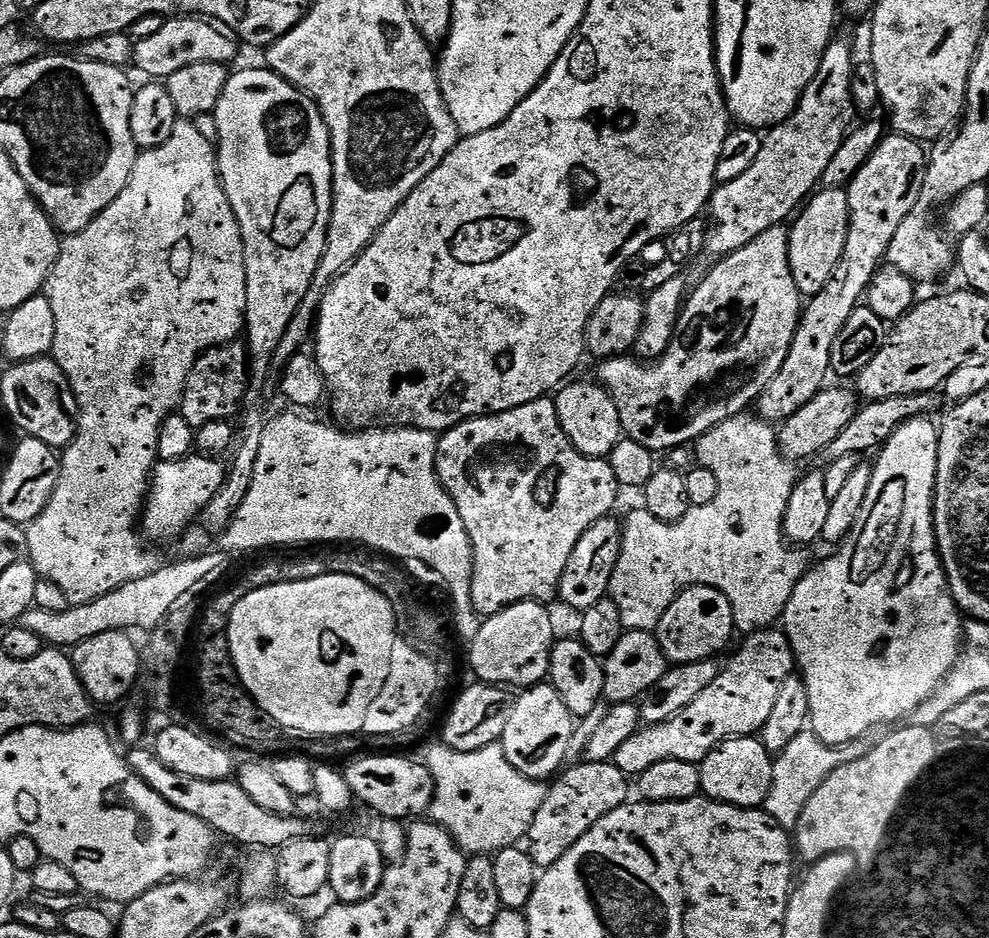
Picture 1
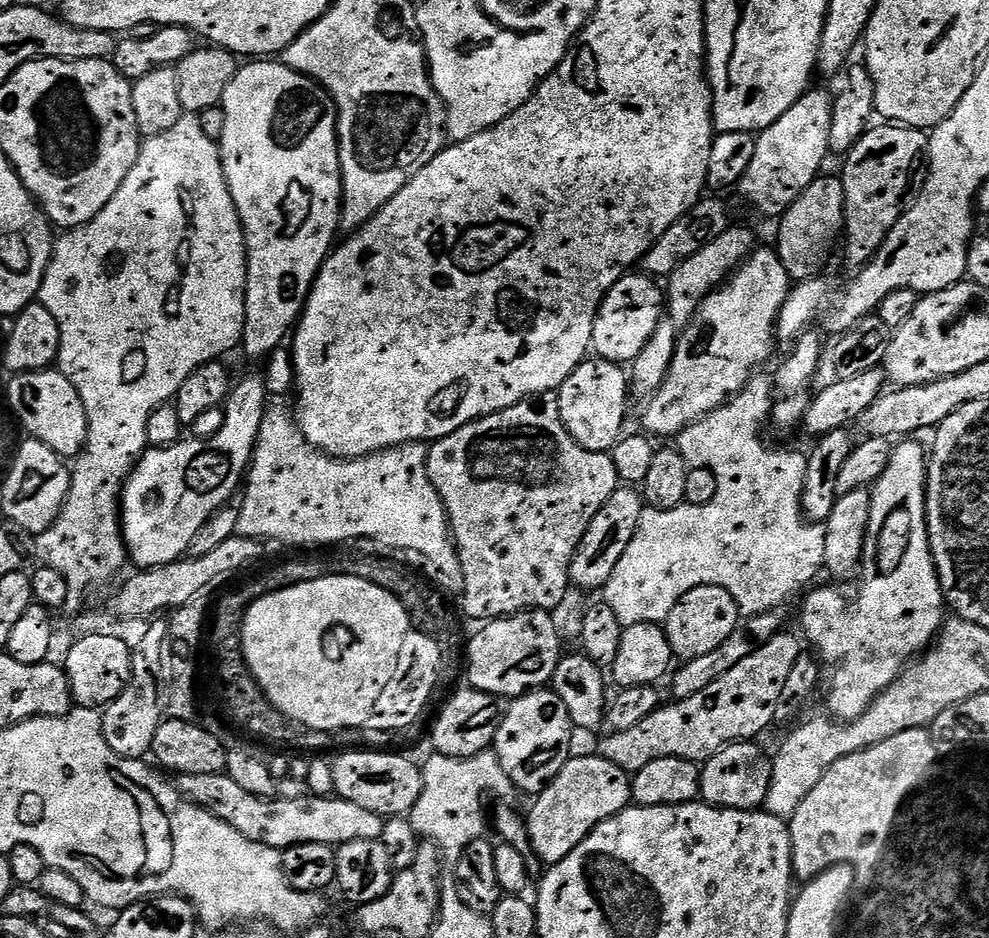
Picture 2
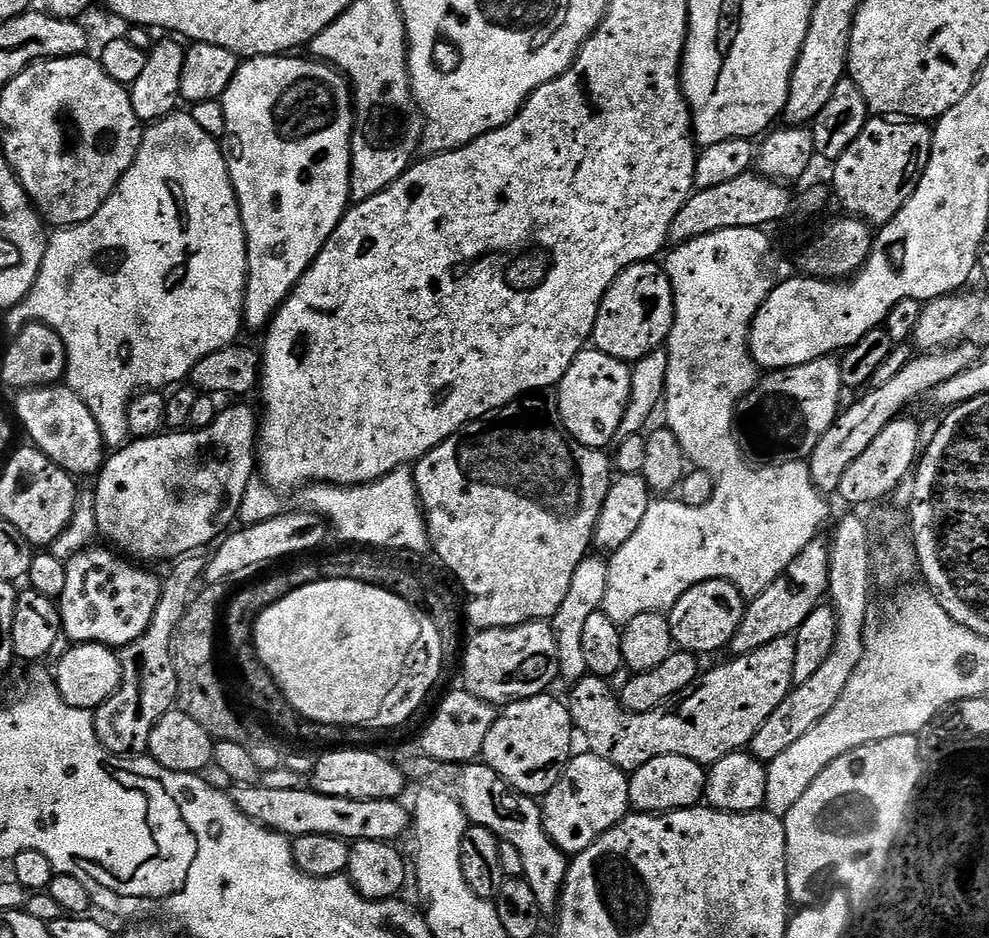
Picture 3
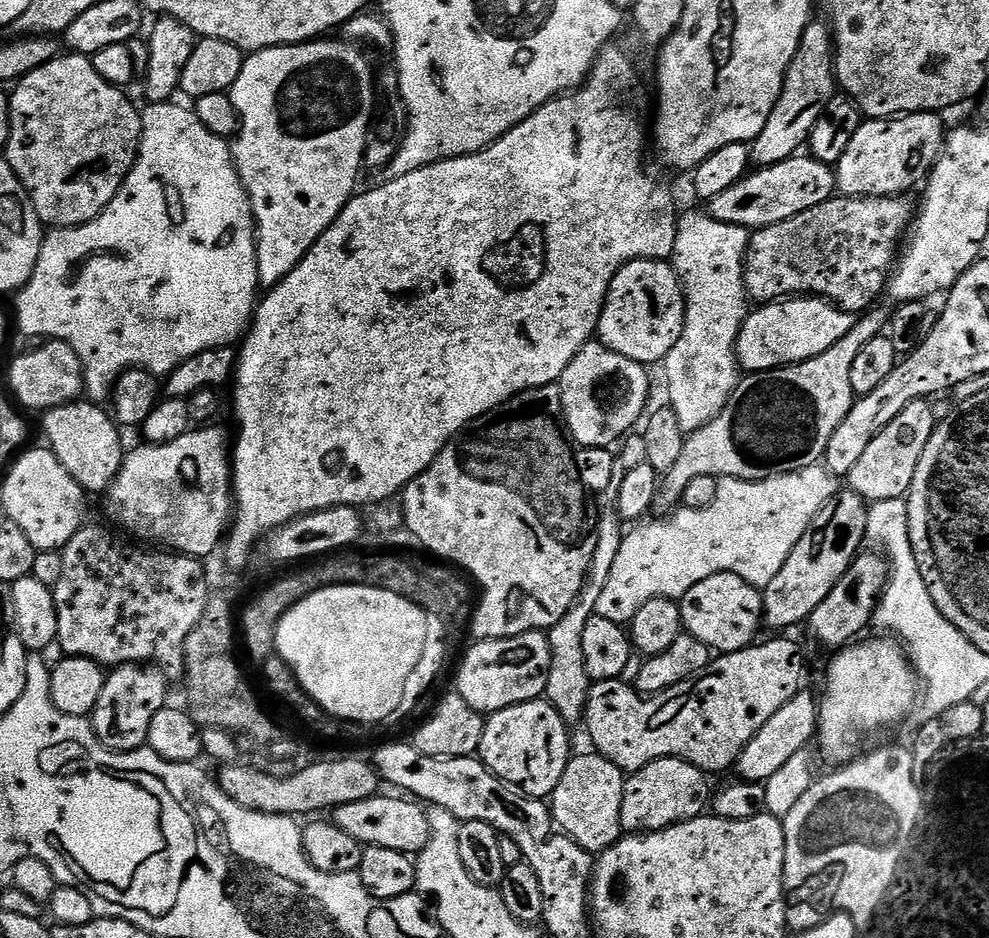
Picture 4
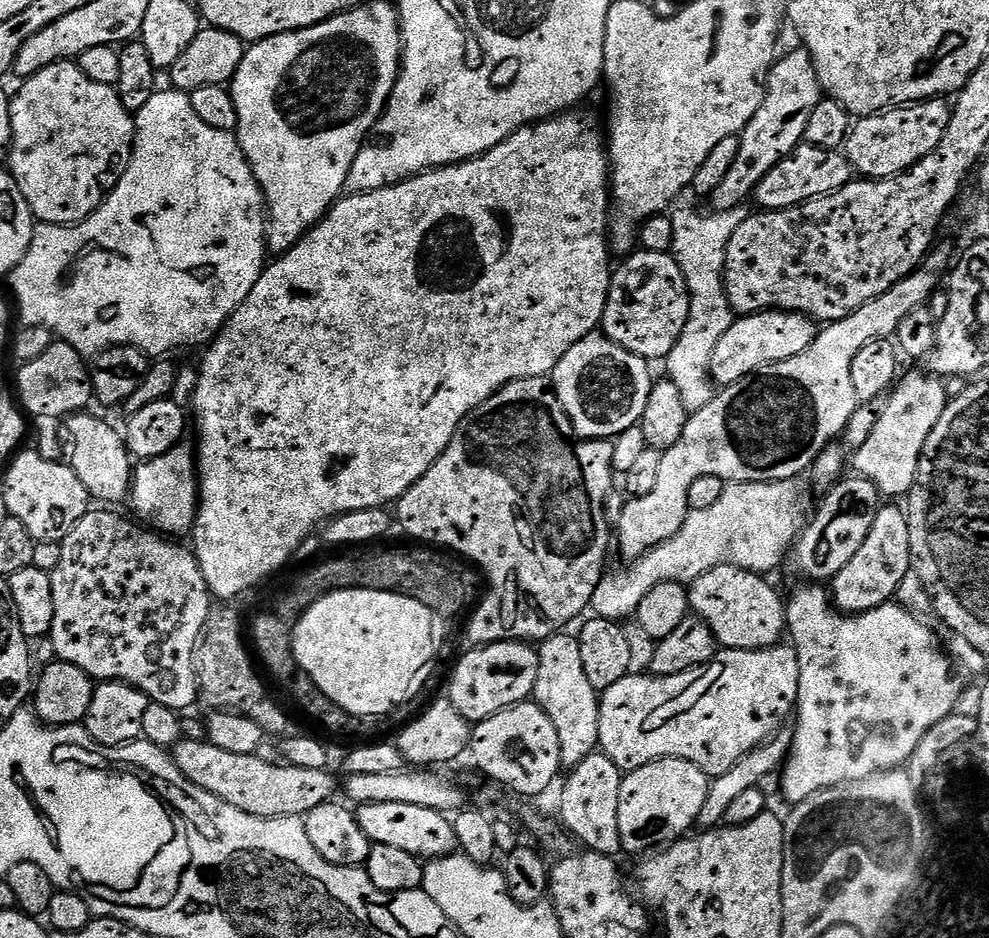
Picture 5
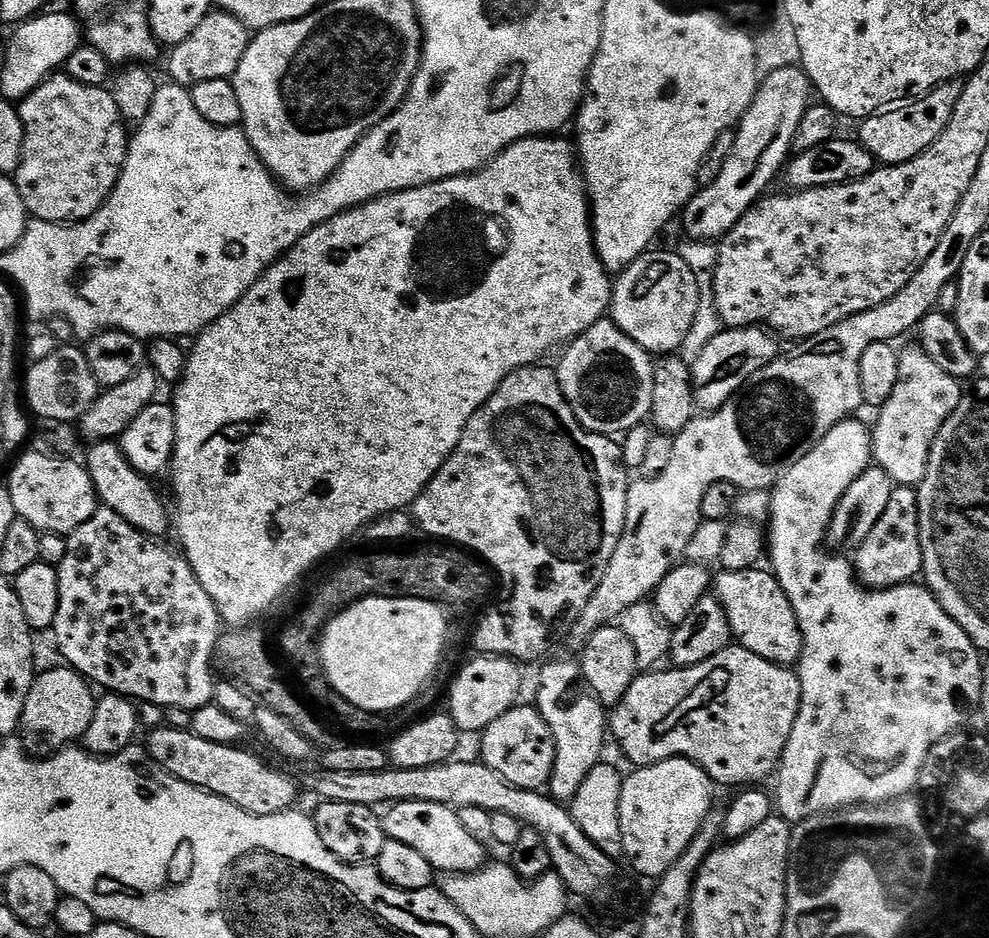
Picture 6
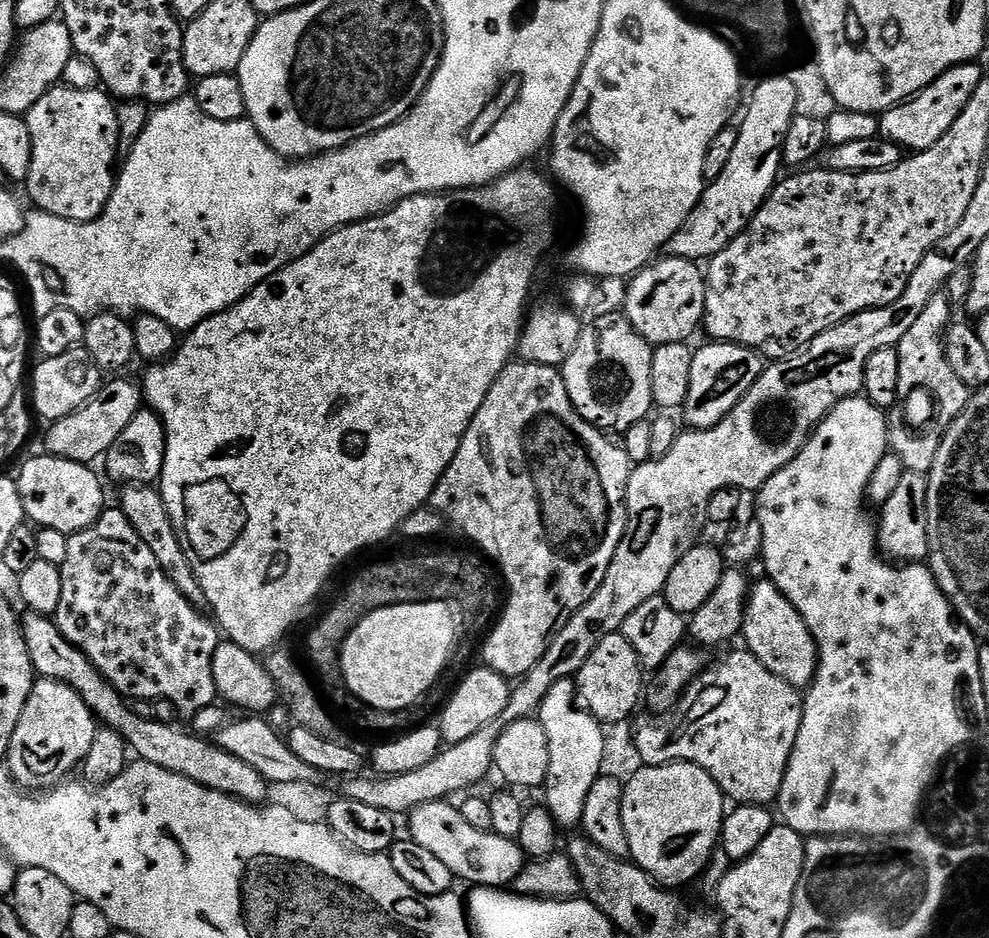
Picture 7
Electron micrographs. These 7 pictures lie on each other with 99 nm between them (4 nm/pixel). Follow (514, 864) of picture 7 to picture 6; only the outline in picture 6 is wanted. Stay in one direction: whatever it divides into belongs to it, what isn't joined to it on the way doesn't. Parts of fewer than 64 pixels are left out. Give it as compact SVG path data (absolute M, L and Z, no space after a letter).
M402 802L391 805L383 813L384 835L387 839L397 840L410 846L430 862L430 866L443 874L467 874L478 872L485 867L485 845L479 844L458 822L458 811L438 802Z

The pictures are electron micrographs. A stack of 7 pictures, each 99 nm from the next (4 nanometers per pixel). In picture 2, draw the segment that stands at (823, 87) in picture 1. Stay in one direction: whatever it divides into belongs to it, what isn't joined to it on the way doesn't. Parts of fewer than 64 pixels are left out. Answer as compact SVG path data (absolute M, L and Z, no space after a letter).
M813 87L778 122L755 137L754 158L738 183L738 190L760 212L773 218L787 212L788 207L821 175L824 159L830 153L830 118L833 93Z

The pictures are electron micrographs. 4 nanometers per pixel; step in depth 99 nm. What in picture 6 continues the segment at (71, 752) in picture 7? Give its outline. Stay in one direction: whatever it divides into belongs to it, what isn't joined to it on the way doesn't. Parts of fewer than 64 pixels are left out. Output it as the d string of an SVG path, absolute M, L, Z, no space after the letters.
M59 667L37 675L20 719L23 743L36 754L55 754L75 745L84 737L94 718L98 700L92 697L93 685L72 668Z

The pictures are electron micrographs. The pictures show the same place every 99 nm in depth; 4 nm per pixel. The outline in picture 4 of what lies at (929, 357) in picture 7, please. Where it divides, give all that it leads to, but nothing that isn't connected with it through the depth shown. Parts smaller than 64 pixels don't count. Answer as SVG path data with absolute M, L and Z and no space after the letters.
M921 398L910 402L870 446L866 446L862 458L854 465L854 470L846 478L846 484L851 491L858 493L863 500L875 502L886 498L907 497L910 486L914 482L914 470L918 470L918 462L926 450L926 442L930 442L932 431L938 423L938 416L932 413L927 399Z

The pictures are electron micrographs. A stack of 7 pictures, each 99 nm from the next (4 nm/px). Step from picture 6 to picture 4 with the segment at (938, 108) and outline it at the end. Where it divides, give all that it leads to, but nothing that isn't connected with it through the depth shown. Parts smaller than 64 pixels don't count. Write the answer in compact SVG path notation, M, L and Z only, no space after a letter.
M910 112L903 116L893 116L887 120L865 119L858 134L850 141L846 154L834 166L836 187L842 196L898 196L911 193L916 183L919 185L931 173L936 159L944 151L946 127L935 112Z

